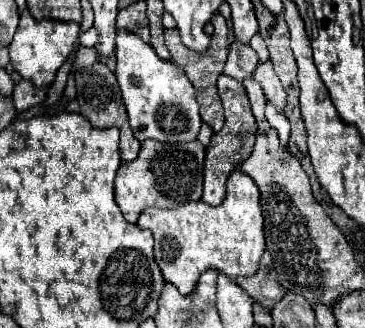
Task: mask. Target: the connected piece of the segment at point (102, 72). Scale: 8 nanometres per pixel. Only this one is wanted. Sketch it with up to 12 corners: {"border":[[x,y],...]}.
{"border":[[95,62],[75,72],[79,112],[121,130],[121,160],[139,152],[115,74]]}

